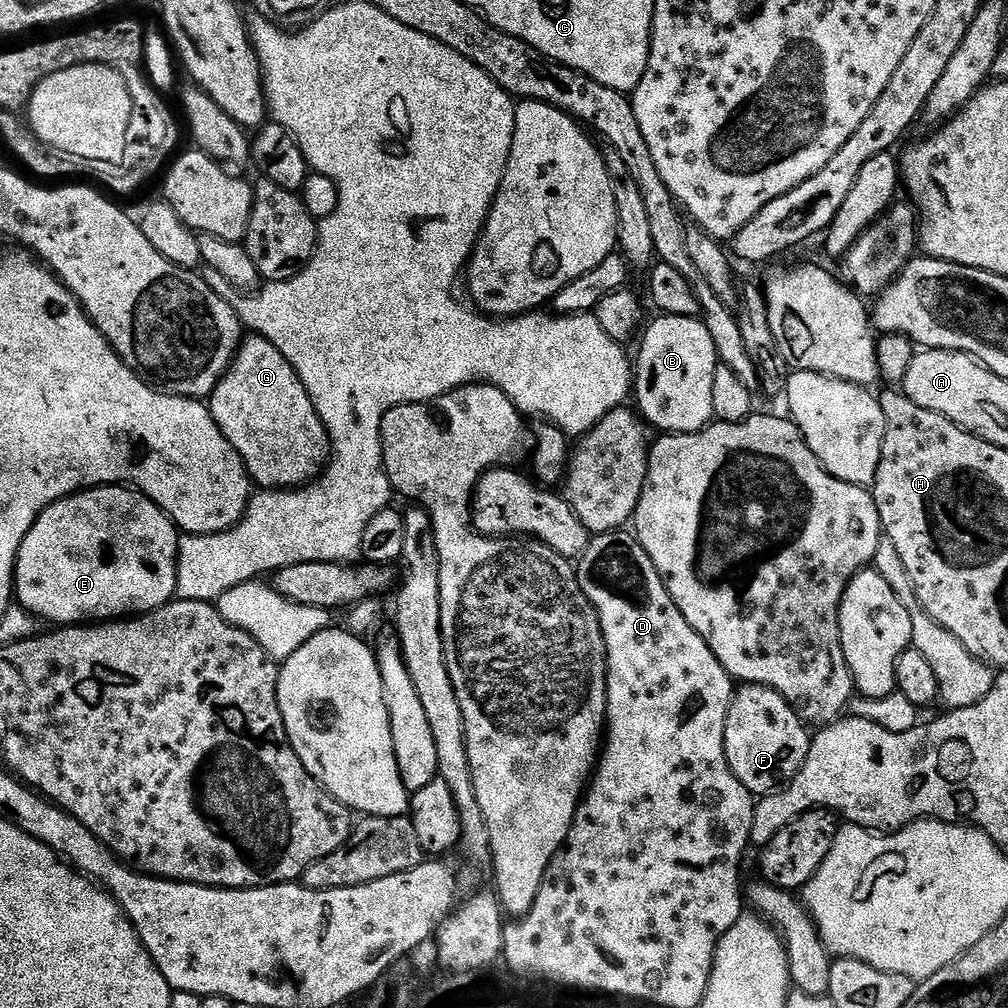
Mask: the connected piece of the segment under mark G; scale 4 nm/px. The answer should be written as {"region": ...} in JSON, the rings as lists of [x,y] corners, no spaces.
{"region":[[[248,334],[241,339],[240,349],[236,351],[236,357],[232,359],[231,366],[228,367],[228,371],[224,373],[224,377],[220,380],[215,390],[212,391],[210,407],[212,410],[212,417],[218,422],[222,434],[228,439],[230,446],[234,446],[234,450],[238,450],[238,454],[246,466],[246,470],[248,471],[248,475],[253,485],[260,484],[256,486],[259,486],[264,490],[295,490],[297,488],[303,488],[306,484],[312,483],[312,481],[317,479],[320,473],[327,468],[328,457],[330,455],[328,427],[322,422],[322,418],[318,414],[318,410],[314,406],[314,402],[310,398],[306,386],[302,386],[302,382],[298,378],[294,366],[290,366],[290,362],[286,362],[286,358],[282,358],[278,346],[274,346],[266,338],[262,338],[255,334]]]}

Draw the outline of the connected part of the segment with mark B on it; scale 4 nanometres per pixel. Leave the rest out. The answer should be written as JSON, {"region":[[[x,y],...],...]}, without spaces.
{"region":[[[694,316],[655,317],[657,320],[639,337],[640,357],[634,360],[634,400],[640,403],[638,412],[649,425],[652,424],[664,434],[681,432],[701,432],[713,423],[714,410],[714,374],[718,367],[714,338],[706,330],[703,319]]]}

